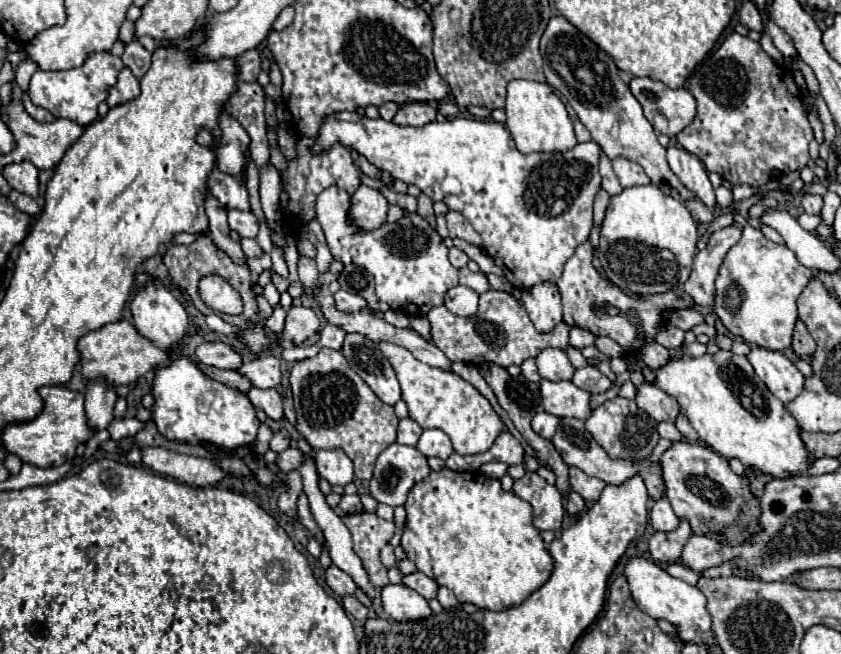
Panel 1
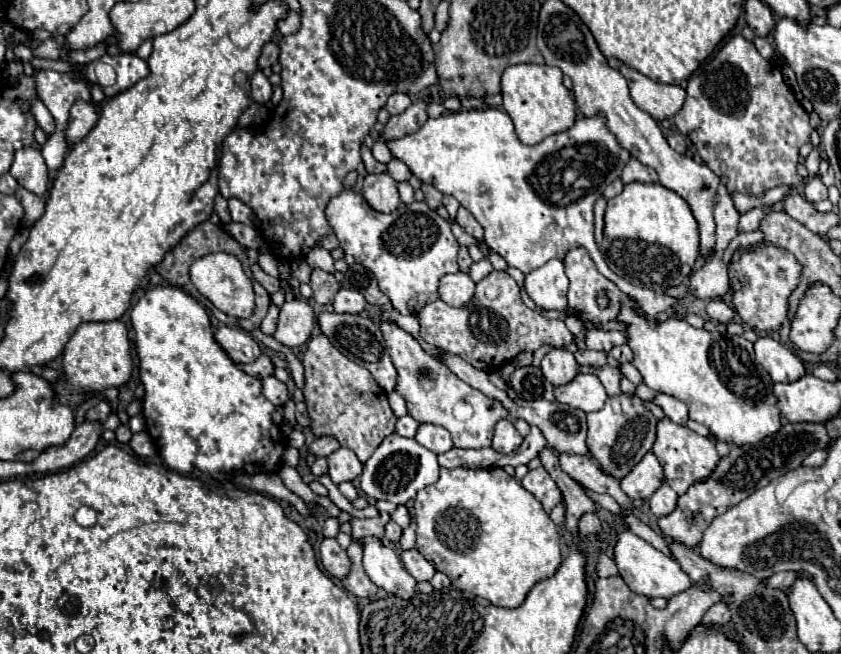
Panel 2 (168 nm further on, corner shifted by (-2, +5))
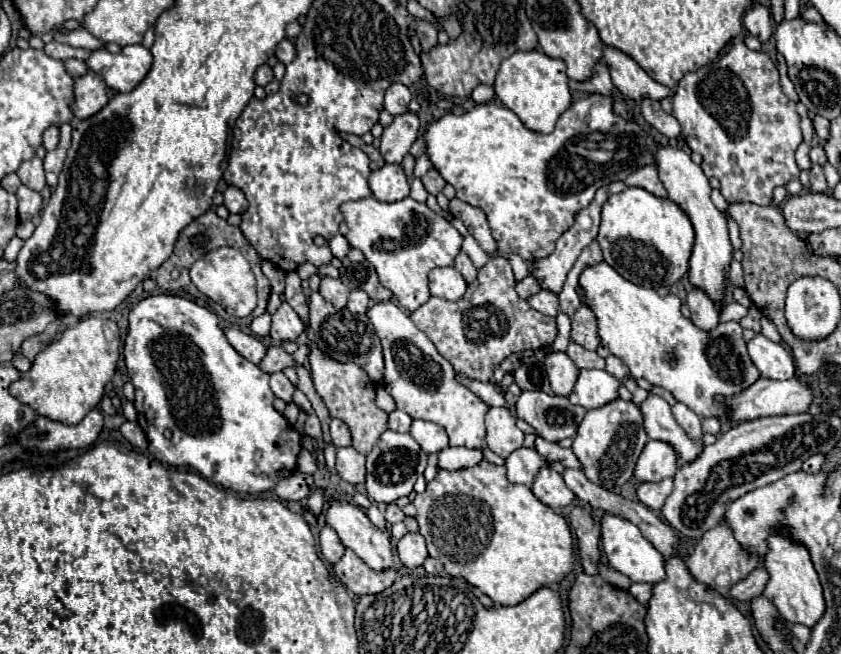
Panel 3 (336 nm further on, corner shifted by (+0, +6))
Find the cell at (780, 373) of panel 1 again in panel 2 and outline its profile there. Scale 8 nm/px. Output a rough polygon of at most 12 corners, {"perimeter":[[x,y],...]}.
{"perimeter":[[773,337],[755,341],[755,357],[773,381],[805,375],[803,361]]}

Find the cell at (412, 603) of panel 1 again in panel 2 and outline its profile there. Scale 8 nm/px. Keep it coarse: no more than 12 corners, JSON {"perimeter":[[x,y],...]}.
{"perimeter":[[359,539],[365,573],[399,597],[417,593],[391,545]]}

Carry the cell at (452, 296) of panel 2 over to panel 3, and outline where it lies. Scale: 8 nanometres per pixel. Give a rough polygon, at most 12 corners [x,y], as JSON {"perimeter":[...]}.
{"perimeter":[[455,268],[429,272],[431,296],[459,300],[467,282]]}

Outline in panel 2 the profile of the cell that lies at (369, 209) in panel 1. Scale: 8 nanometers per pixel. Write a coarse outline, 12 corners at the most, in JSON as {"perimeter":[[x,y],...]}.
{"perimeter":[[389,173],[367,175],[363,197],[373,209],[393,213],[401,205]]}

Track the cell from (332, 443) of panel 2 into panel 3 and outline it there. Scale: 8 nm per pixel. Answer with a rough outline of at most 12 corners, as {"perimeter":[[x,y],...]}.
{"perimeter":[[331,420],[331,440],[339,446],[351,446],[351,436],[341,420]]}

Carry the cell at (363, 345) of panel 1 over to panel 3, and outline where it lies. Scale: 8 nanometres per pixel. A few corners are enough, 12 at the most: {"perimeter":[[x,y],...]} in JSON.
{"perimeter":[[317,292],[309,328],[323,354],[383,380],[383,352],[367,314],[335,310]]}

